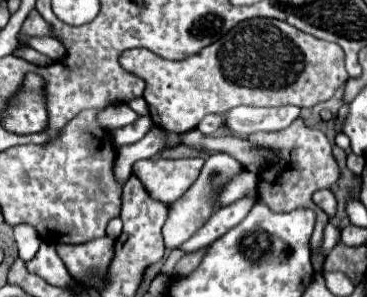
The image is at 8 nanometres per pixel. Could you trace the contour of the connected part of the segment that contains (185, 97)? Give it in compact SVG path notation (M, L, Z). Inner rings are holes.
M255 17L239 23L219 41L211 43L197 55L187 57L185 61L167 61L149 49L129 49L121 55L121 65L147 81L143 97L149 105L151 121L157 127L173 133L187 133L195 129L205 115L225 115L229 109L239 105L317 105L319 101L327 99L327 89L337 89L349 79L349 75L345 77L345 53L337 43L317 39L285 21L265 17Z

